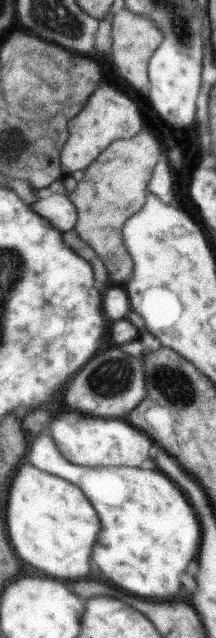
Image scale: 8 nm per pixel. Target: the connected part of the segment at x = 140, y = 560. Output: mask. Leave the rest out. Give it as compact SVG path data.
M46 429L28 444L26 462L40 471L76 485L87 500L96 504L100 520L104 520L104 536L96 548L92 566L100 570L118 588L150 600L170 600L180 588L178 574L194 560L200 542L200 530L192 508L186 504L178 488L158 470L138 467L86 467L68 461L56 448Z

